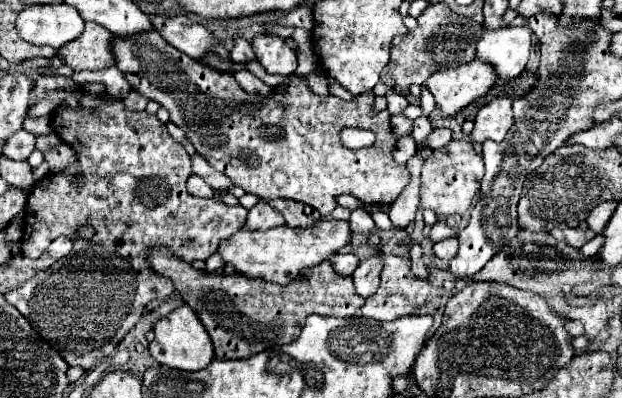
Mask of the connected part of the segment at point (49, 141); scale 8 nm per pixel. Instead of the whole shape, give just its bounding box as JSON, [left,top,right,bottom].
[36,131,64,153]

